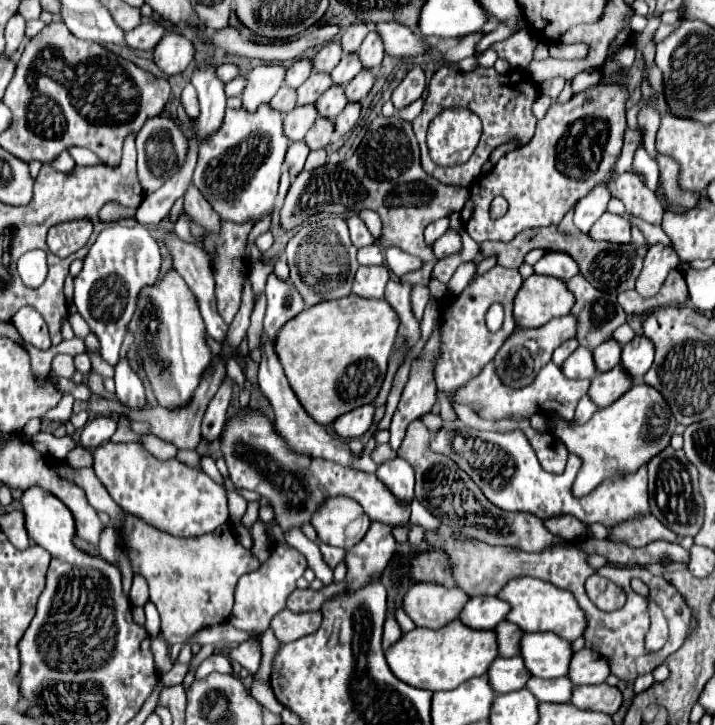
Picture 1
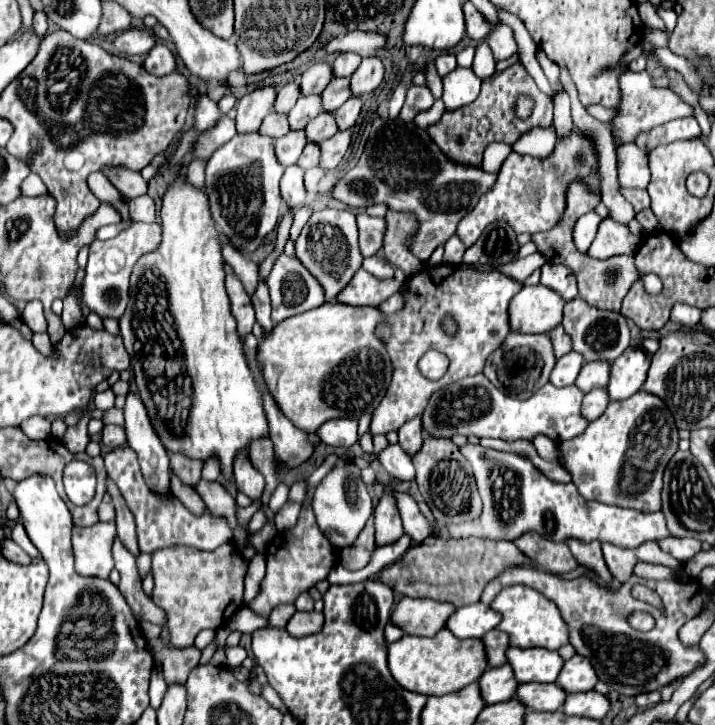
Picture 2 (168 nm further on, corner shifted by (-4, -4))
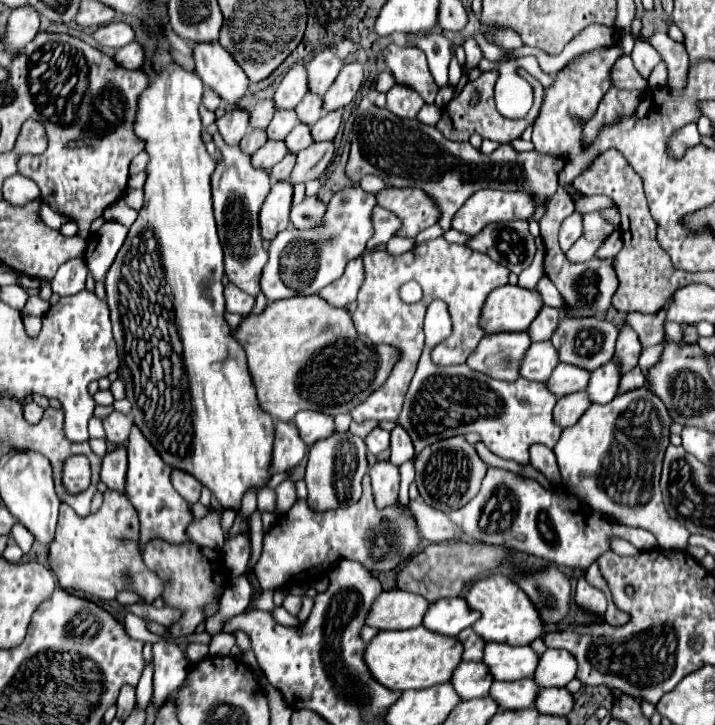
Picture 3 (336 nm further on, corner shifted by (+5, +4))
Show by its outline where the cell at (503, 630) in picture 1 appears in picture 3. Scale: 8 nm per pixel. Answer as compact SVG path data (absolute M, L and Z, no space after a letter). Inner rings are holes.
M471 627L465 629L465 631L461 631L457 639L459 639L459 641L463 643L463 647L465 647L465 651L463 651L463 661L481 661L481 659L483 659L485 641L483 641Z

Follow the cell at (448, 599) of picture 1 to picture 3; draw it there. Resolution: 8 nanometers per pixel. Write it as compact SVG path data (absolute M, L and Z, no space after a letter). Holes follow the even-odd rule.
M401 589L383 591L369 611L367 625L379 629L413 629L423 623L427 609L429 601L417 593Z

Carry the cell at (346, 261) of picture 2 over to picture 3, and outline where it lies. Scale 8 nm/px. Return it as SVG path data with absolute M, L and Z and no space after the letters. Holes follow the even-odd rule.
M307 197L299 205L291 209L291 223L293 227L307 229L307 227L319 227L323 223L323 215L327 213L327 203L323 203L317 197Z

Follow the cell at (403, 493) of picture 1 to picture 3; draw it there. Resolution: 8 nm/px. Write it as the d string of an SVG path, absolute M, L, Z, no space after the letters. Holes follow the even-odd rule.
M377 427L377 429L373 429L373 431L367 435L365 443L367 443L367 449L369 449L373 455L379 455L381 451L389 449L389 433Z

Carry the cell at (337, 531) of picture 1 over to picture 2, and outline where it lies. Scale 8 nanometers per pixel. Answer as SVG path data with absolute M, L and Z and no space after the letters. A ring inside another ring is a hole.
M348 463L342 467L334 467L318 485L312 497L312 507L316 513L316 521L320 531L338 547L348 547L354 543L358 533L364 529L370 513L372 513L372 497L368 493L366 483L362 481L360 471Z

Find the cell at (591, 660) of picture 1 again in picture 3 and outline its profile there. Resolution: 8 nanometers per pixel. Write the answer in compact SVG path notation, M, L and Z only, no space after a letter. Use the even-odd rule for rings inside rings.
M547 649L539 657L539 667L535 671L535 681L539 687L565 687L577 675L575 657L563 649Z

